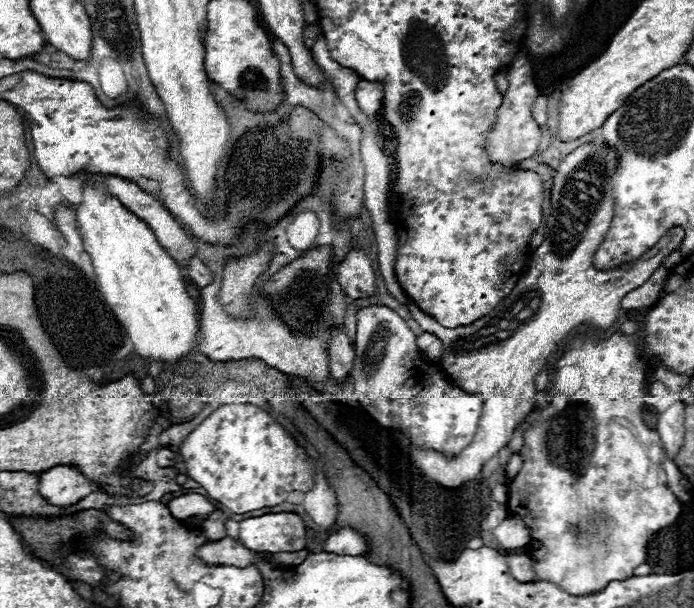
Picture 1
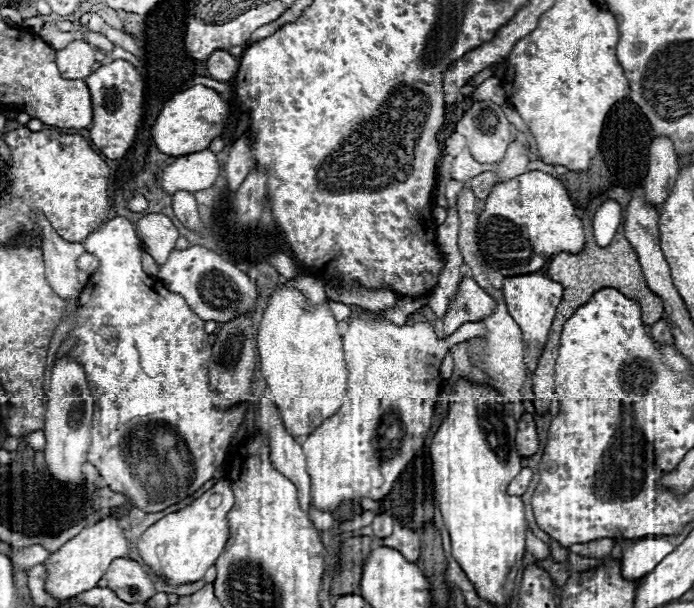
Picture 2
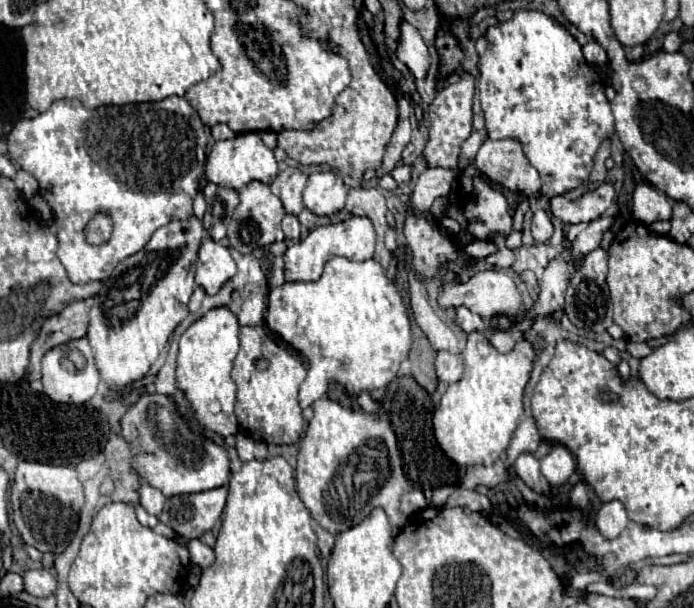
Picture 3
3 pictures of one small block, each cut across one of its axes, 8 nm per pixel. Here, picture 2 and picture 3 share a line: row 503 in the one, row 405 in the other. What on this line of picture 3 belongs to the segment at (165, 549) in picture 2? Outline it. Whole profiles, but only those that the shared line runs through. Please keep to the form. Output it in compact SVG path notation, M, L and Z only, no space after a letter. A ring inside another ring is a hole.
M218 306L208 310L180 336L176 384L182 388L196 410L196 418L210 430L226 436L238 432L238 420L234 416L236 384L230 376L232 362L240 346L240 324L238 318L226 308Z

